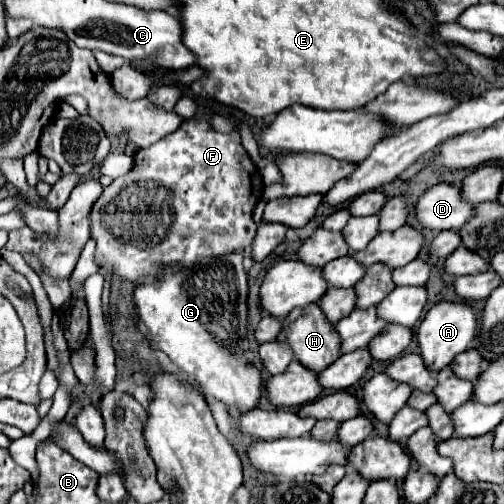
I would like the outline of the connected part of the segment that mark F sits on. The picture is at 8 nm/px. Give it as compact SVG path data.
M191 118L191 120L183 120L181 122L181 128L177 128L175 132L171 132L169 136L161 138L157 144L151 144L149 148L143 148L135 154L135 166L129 174L117 178L111 186L107 186L101 194L101 198L95 202L93 210L91 210L91 238L97 240L97 264L99 266L109 266L109 268L115 268L117 274L121 278L127 278L131 282L141 282L143 278L147 276L153 276L157 272L157 266L159 264L171 264L171 262L179 262L183 266L189 266L189 264L195 264L199 262L201 258L205 256L223 256L227 252L233 252L233 250L243 250L247 246L251 246L253 242L253 236L257 232L257 224L253 222L253 208L257 206L257 202L261 200L261 194L263 194L263 180L261 180L261 174L257 170L257 166L251 162L249 154L243 150L241 146L241 140L239 140L239 132L233 130L233 132L217 132L207 118Z

